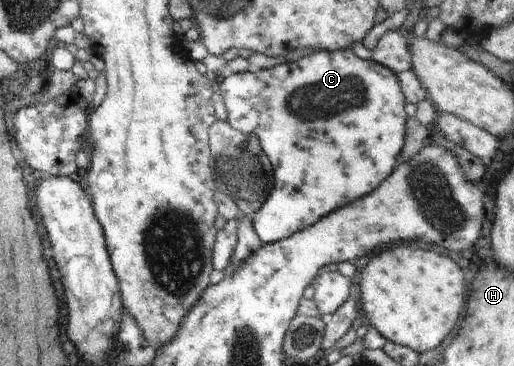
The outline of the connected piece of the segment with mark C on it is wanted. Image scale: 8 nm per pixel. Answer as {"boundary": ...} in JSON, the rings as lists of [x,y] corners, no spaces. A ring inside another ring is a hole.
{"boundary":[[[351,49],[319,50],[269,69],[222,77],[219,92],[227,108],[228,124],[240,132],[256,135],[273,166],[275,185],[251,220],[263,243],[291,237],[333,210],[370,194],[400,162],[408,116],[404,109],[407,100],[397,74],[384,65],[358,57]]]}

